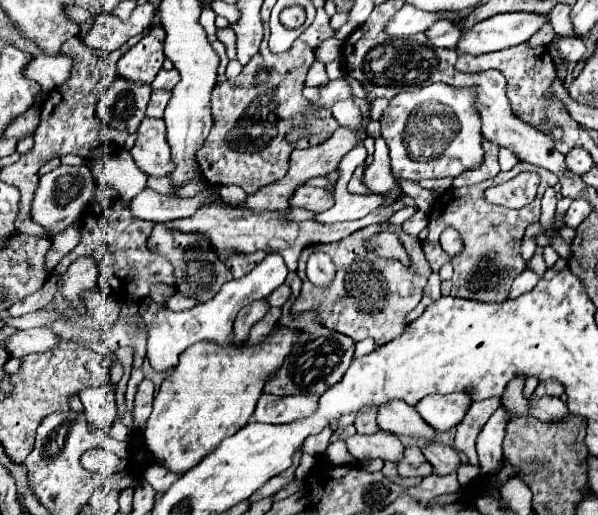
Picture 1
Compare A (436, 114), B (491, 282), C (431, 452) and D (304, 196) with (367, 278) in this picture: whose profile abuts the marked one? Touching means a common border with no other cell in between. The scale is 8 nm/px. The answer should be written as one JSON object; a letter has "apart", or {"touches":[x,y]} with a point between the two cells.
{"A":"apart","B":{"touches":[426,257]},"C":"apart","D":"apart"}

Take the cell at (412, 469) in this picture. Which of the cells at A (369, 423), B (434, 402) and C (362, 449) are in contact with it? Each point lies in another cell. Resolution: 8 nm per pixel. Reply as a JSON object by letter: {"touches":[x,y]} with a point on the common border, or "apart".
{"A":"apart","B":"apart","C":{"touches":[402,456]}}

